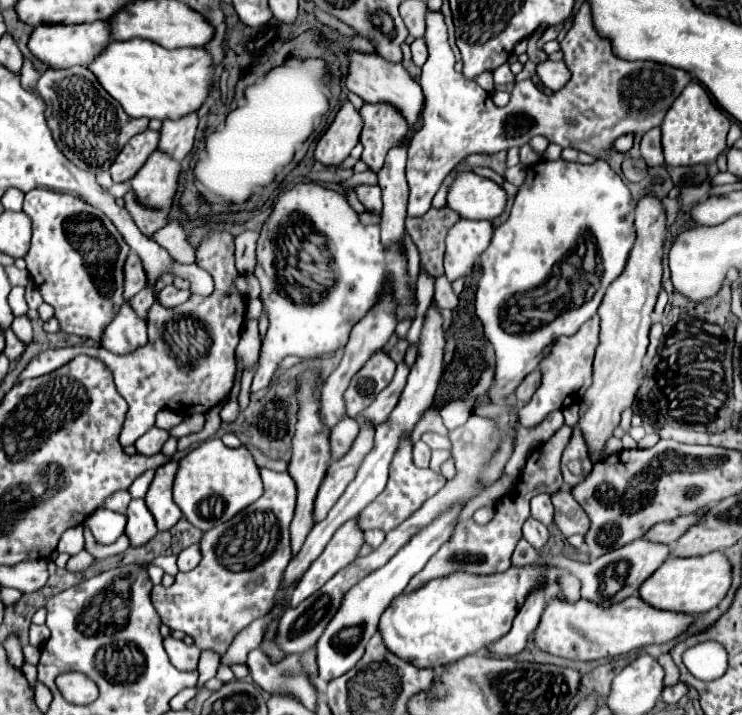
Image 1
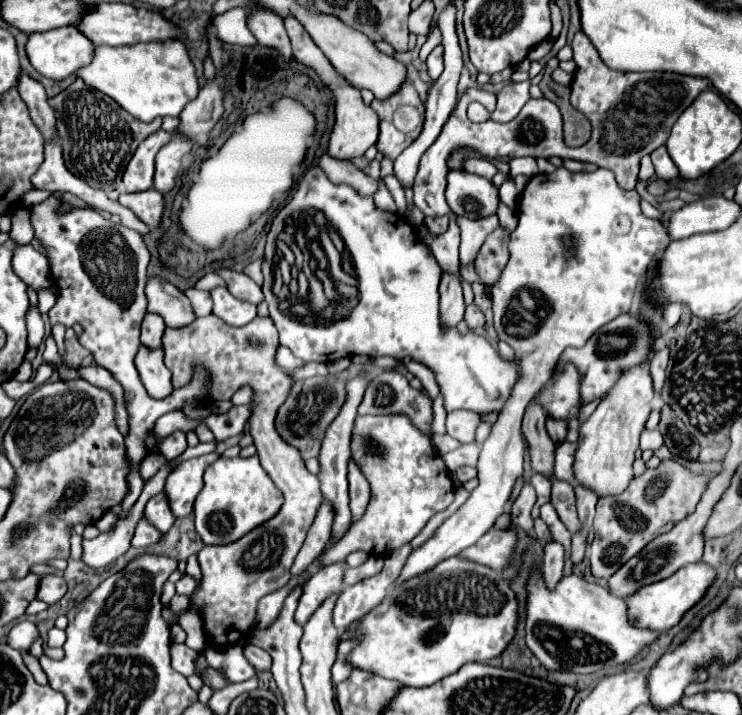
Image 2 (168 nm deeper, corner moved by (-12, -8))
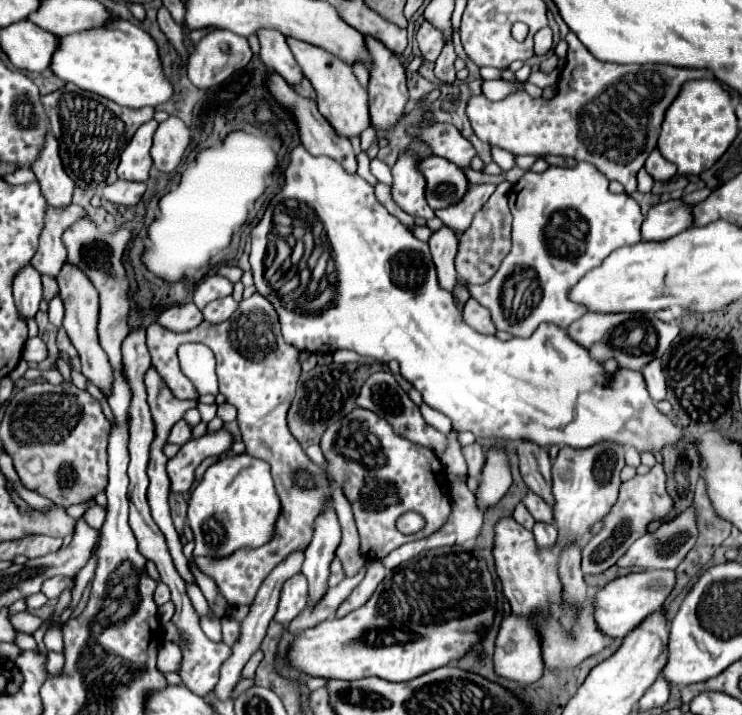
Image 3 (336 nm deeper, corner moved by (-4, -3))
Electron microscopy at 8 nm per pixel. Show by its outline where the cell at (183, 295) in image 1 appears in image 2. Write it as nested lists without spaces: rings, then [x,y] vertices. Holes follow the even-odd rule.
[[[192,288],[192,290],[186,290],[184,294],[190,300],[196,316],[208,316],[212,312],[212,300],[210,300],[208,292],[200,292],[200,290]]]

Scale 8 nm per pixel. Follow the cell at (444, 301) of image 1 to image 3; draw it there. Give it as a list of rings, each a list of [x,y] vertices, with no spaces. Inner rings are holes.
[[[468,299],[468,303],[464,305],[464,321],[472,327],[472,329],[476,329],[476,331],[480,331],[480,333],[484,333],[484,335],[494,335],[496,333],[496,327],[494,327],[494,323],[492,323],[492,317],[490,317],[490,311],[486,309],[486,307],[482,307],[478,301],[474,301],[474,299]]]

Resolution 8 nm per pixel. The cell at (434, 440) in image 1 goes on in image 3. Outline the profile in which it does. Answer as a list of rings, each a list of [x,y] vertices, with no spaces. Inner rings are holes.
[[[472,443],[468,447],[462,449],[466,461],[468,461],[468,475],[470,477],[478,477],[484,463],[486,463],[486,455],[484,455],[484,447],[480,443]]]

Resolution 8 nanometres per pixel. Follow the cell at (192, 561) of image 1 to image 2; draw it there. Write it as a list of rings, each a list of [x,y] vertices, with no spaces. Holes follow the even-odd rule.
[[[184,574],[184,576],[176,582],[176,592],[178,592],[178,594],[190,596],[190,594],[194,592],[194,588],[196,588],[196,578],[192,578],[190,574]]]

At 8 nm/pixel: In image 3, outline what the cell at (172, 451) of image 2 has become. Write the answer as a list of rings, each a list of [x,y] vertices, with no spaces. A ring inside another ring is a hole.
[[[180,419],[180,421],[172,427],[172,433],[170,433],[170,437],[168,437],[168,443],[184,445],[184,443],[190,441],[190,437],[192,437],[192,427],[190,427],[184,419]]]

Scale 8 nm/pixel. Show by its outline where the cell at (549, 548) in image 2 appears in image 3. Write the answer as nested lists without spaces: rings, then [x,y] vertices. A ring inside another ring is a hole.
[[[534,523],[534,529],[532,529],[534,537],[536,537],[536,543],[540,547],[554,547],[556,543],[556,527],[550,525],[550,523]]]

